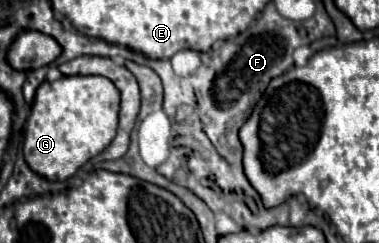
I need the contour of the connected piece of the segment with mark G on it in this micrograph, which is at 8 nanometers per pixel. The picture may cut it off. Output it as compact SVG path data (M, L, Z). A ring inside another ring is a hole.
M65 76L55 82L43 82L35 92L35 102L25 128L23 154L31 170L49 180L67 180L73 176L87 160L103 152L115 138L119 100L121 96L117 86L105 76Z

